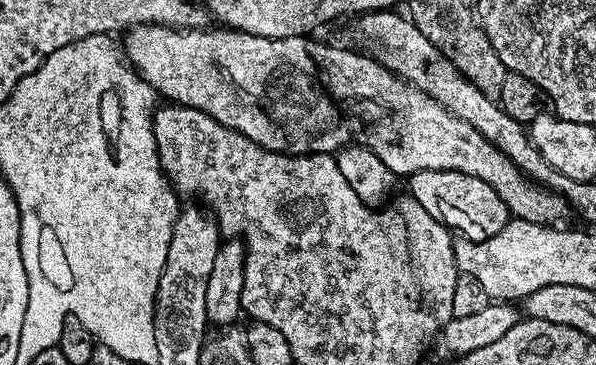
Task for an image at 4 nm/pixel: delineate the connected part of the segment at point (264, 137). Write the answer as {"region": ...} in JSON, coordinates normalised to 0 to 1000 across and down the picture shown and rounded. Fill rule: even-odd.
{"region":[[[225,71],[206,96],[205,145],[220,170],[221,189],[253,230],[270,271],[297,290],[332,296],[351,312],[359,329],[366,329],[366,340],[413,373],[426,395],[456,411],[463,422],[557,422],[572,400],[592,395],[612,400],[616,411],[628,416],[628,427],[634,427],[634,438],[641,438],[641,449],[648,449],[648,460],[654,460],[658,477],[666,482],[690,482],[710,466],[760,466],[762,471],[782,471],[782,482],[802,482],[802,493],[815,493],[815,504],[822,504],[832,518],[836,537],[842,537],[854,589],[866,603],[933,614],[938,611],[936,603],[946,584],[955,584],[953,556],[938,532],[888,496],[879,474],[834,400],[822,395],[822,384],[815,384],[815,373],[809,373],[809,362],[789,351],[789,340],[782,340],[782,329],[768,329],[768,318],[762,318],[753,301],[742,296],[742,285],[735,285],[721,263],[715,263],[715,252],[708,252],[700,236],[678,222],[666,203],[656,203],[648,184],[638,178],[629,159],[616,145],[611,145],[612,151],[596,148],[594,140],[576,137],[570,126],[549,126],[544,115],[529,115],[529,101],[523,99],[448,104],[446,99],[419,99],[404,82],[356,79],[294,82],[290,71]]]}

